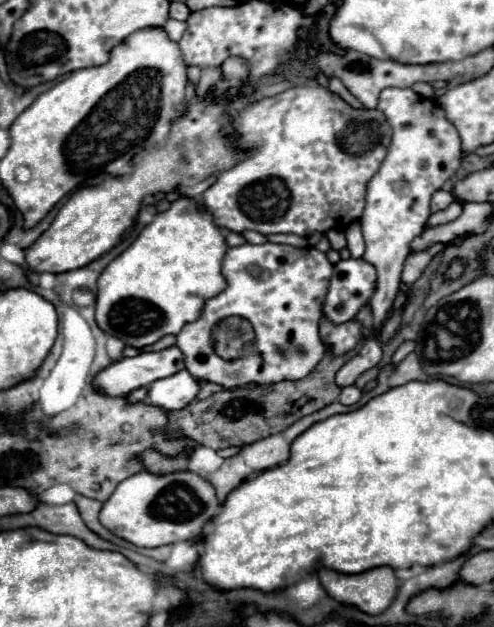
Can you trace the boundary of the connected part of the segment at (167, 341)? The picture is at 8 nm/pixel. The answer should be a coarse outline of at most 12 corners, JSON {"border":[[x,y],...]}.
{"border":[[167,335],[141,352],[160,351],[175,344],[176,336]]}

